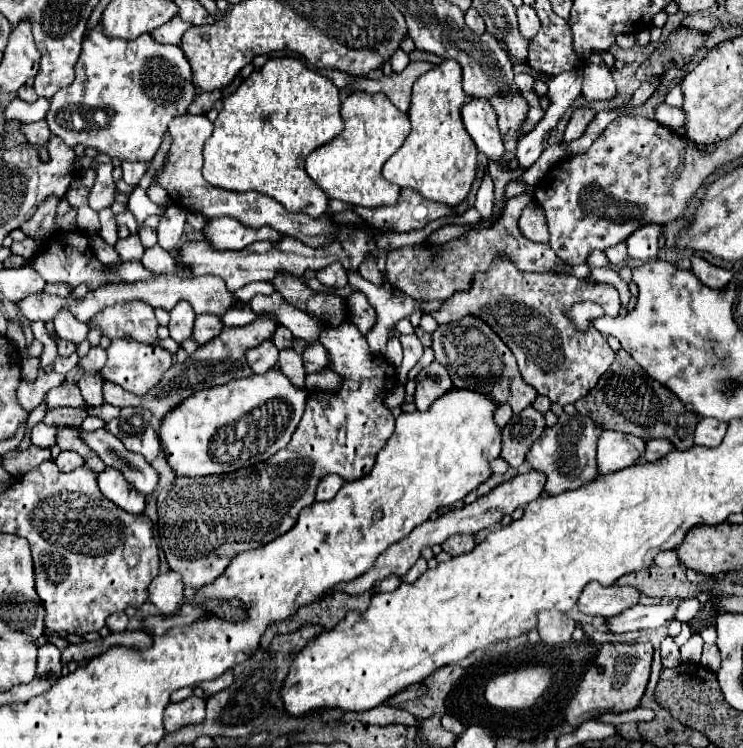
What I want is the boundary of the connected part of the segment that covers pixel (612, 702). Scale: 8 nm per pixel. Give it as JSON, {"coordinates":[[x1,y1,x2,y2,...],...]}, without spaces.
{"coordinates":[[604,644,594,664,584,674,584,680,566,708,566,722,570,726,580,726,586,720,600,718,608,712,620,714,626,710,634,710,644,696,646,684,650,680,650,664,652,664,652,644]]}

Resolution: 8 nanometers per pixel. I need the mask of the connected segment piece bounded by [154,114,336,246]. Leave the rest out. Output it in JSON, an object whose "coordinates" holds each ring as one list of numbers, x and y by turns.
{"coordinates":[[188,114,186,118,174,118,174,122,170,122,168,132,172,136,172,144,168,150,168,162,164,164,164,170,154,176,154,182,168,192,168,198,172,204,178,204,190,212,200,212,208,218,230,216,250,228,272,226,280,234,290,234,292,238,298,238,298,240,306,242,308,246,322,246,324,242,330,242,330,234,334,234,336,226,330,222,328,214,324,214,320,218,310,218,308,214,302,214,302,212,298,212,298,214,288,212,274,198,268,198,264,194,230,192,230,190,210,186,202,178,200,170,202,170,202,146,210,138,212,128,214,126,206,116]]}

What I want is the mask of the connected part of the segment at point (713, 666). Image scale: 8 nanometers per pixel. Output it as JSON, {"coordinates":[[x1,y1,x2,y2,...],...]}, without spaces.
{"coordinates":[[704,644,702,664,704,664,706,668,710,668,712,672,718,670,718,666,720,666,720,654,718,654,718,648,716,648,714,644]]}

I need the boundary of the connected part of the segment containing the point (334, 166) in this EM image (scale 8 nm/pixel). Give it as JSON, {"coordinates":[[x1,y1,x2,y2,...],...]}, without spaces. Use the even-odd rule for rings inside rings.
{"coordinates":[[352,92,342,102,342,118,346,124,344,132,308,154,308,176,326,192,328,198,336,198,352,206,380,208,396,204,402,188,390,184,382,176,382,166,410,134,408,114,400,112,384,94]]}

